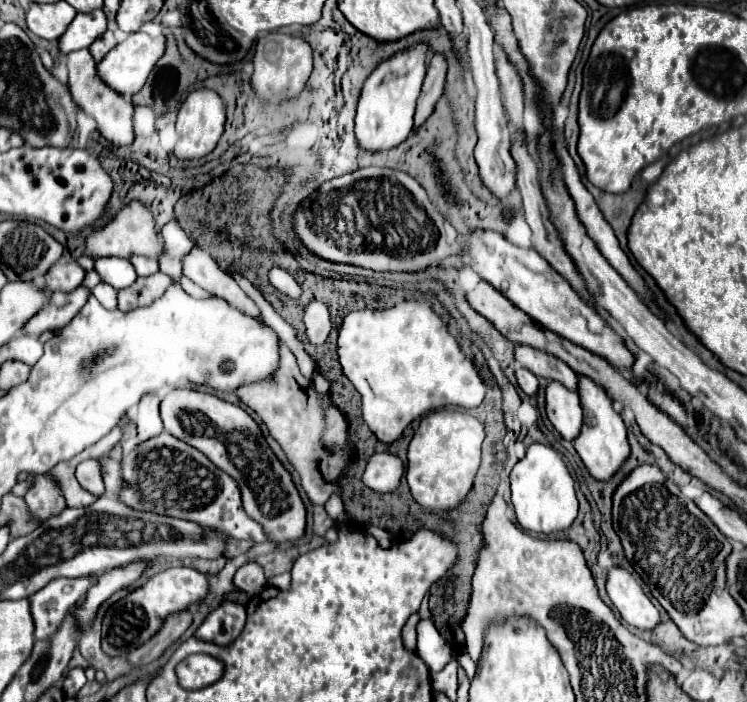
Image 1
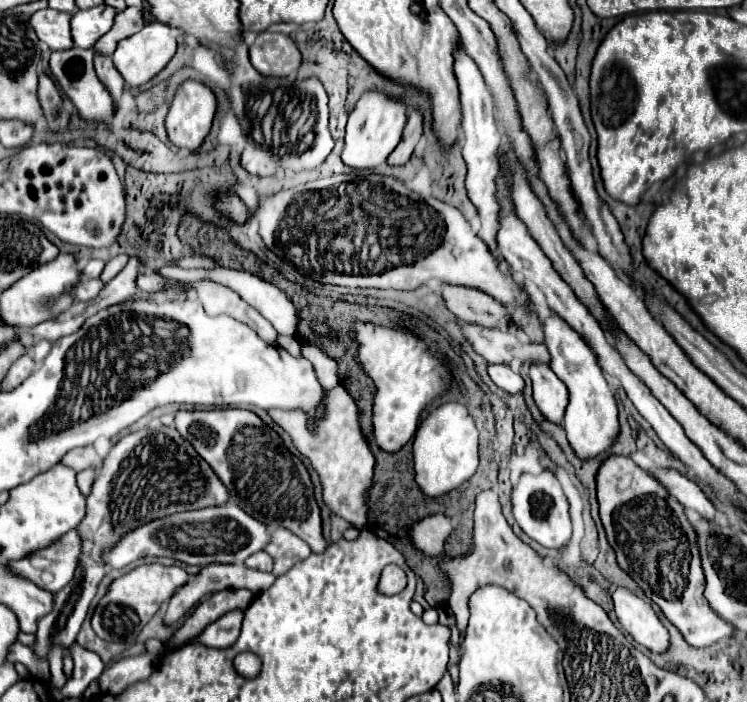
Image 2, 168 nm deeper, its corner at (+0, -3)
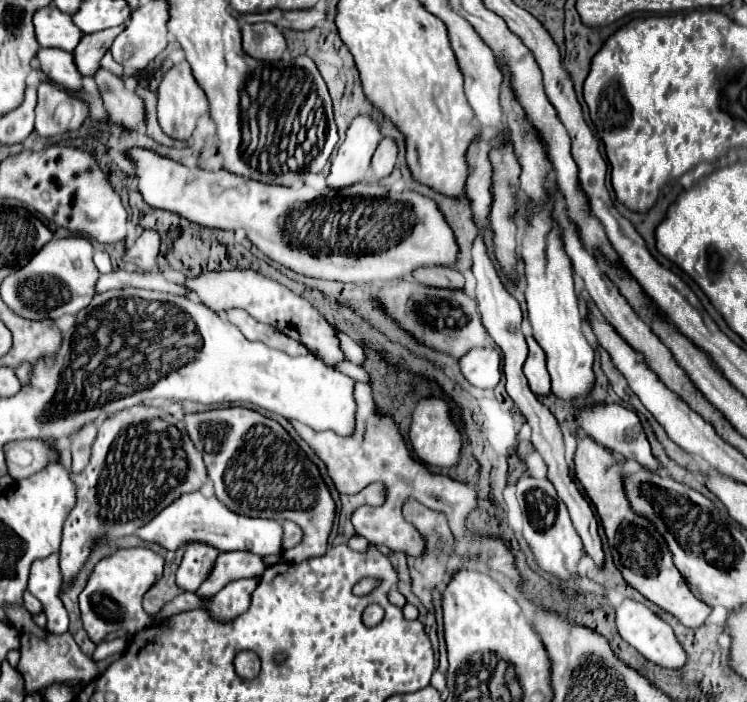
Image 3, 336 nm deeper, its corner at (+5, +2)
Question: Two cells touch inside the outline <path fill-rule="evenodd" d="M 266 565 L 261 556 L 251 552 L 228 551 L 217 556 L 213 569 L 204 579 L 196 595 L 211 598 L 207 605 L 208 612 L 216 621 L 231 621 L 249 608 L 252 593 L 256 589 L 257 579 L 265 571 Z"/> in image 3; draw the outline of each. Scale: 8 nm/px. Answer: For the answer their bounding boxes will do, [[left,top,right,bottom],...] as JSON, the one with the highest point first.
[[196,551,266,598],[208,578,256,621]]

